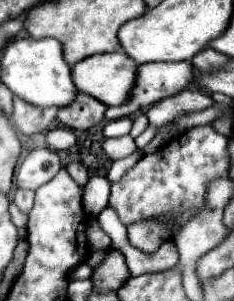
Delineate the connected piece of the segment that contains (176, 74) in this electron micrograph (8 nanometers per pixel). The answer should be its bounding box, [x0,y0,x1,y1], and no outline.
[105,63,193,119]

